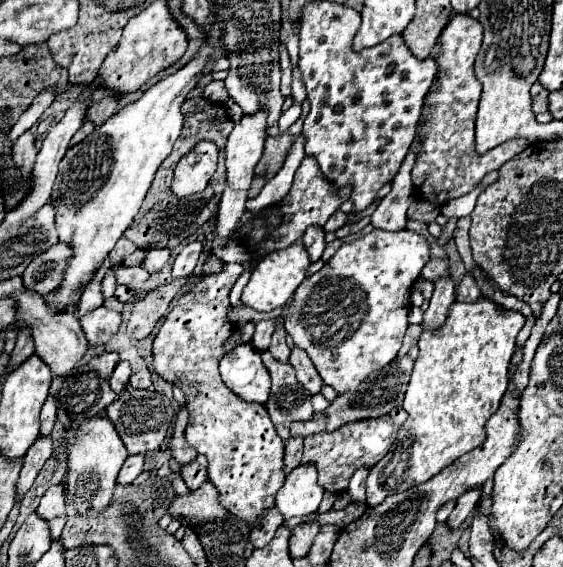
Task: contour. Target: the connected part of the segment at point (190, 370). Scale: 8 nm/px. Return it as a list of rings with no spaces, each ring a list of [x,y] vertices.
[[[227,264],[223,272],[203,276],[201,282],[193,290],[185,292],[179,298],[177,306],[169,312],[163,326],[159,328],[159,334],[153,340],[153,365],[157,374],[170,383],[175,382],[185,392],[187,410],[189,410],[189,424],[185,430],[185,438],[199,454],[203,454],[209,460],[209,468],[207,468],[209,482],[215,488],[219,488],[221,504],[237,518],[247,520],[249,524],[255,524],[261,510],[275,504],[275,494],[285,482],[283,464],[281,464],[285,444],[277,436],[265,406],[257,404],[257,402],[245,402],[237,394],[233,394],[223,384],[219,370],[217,370],[217,364],[219,364],[221,356],[225,354],[223,342],[233,332],[233,326],[229,324],[229,318],[227,318],[229,290],[241,272],[243,272],[241,264]]]

